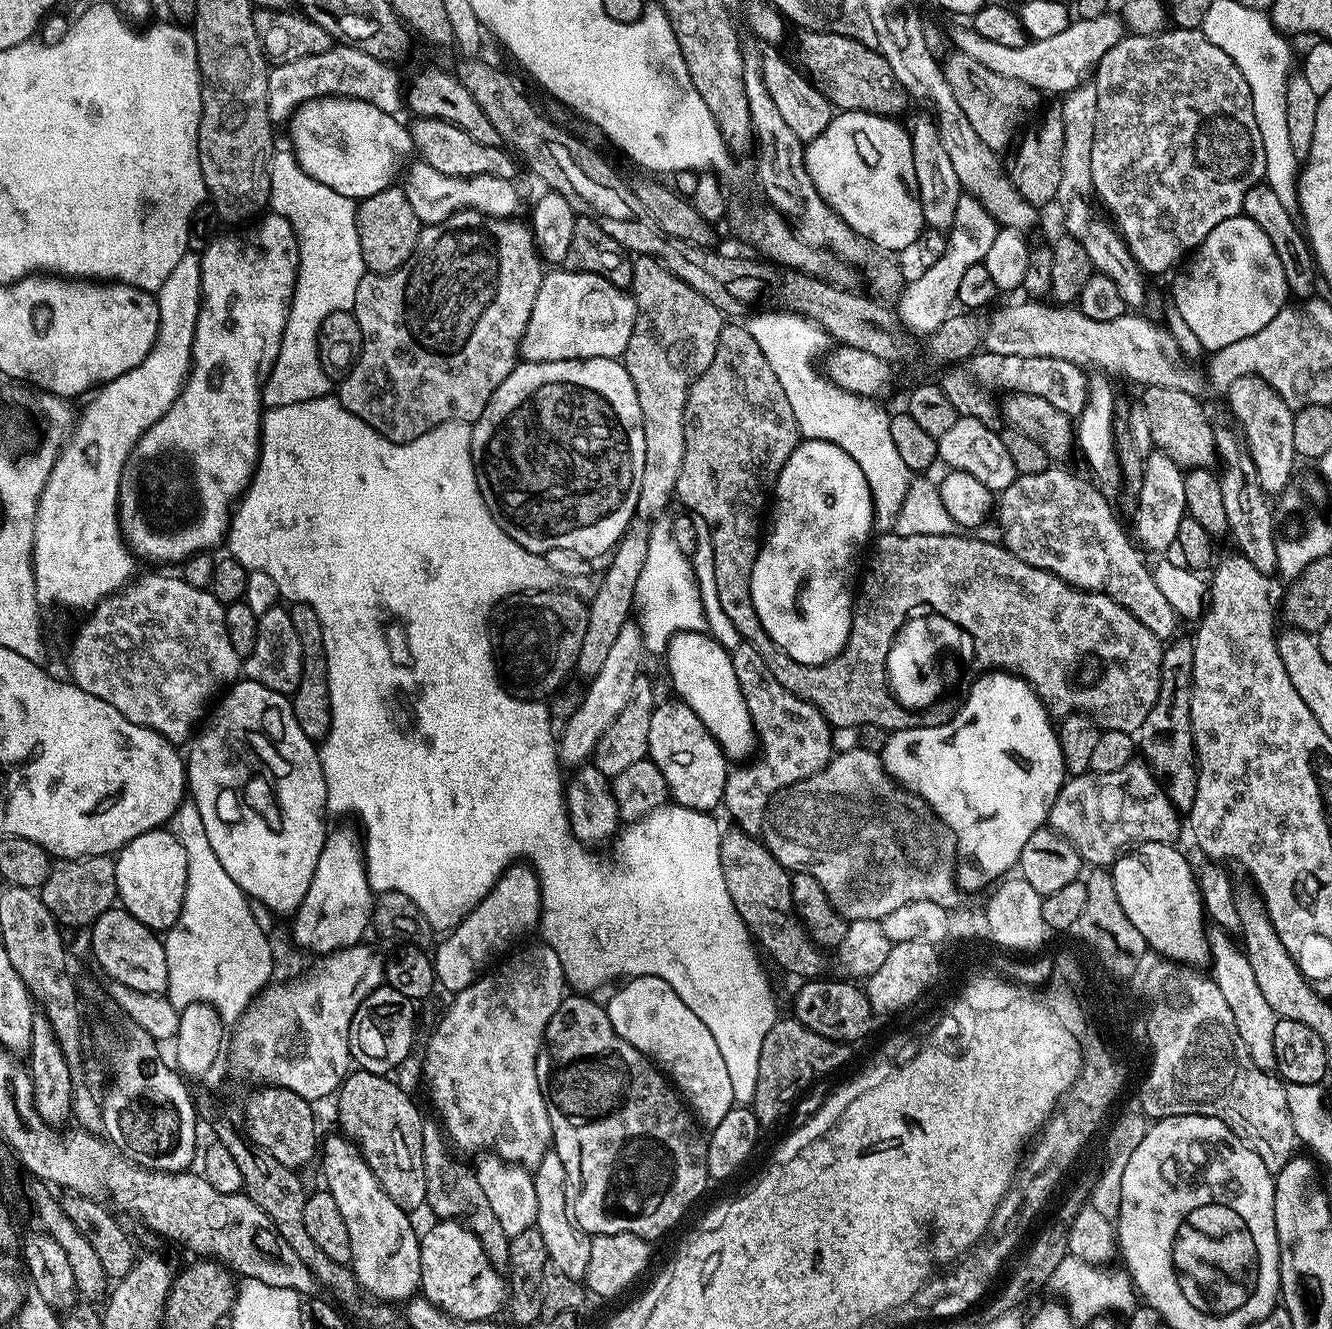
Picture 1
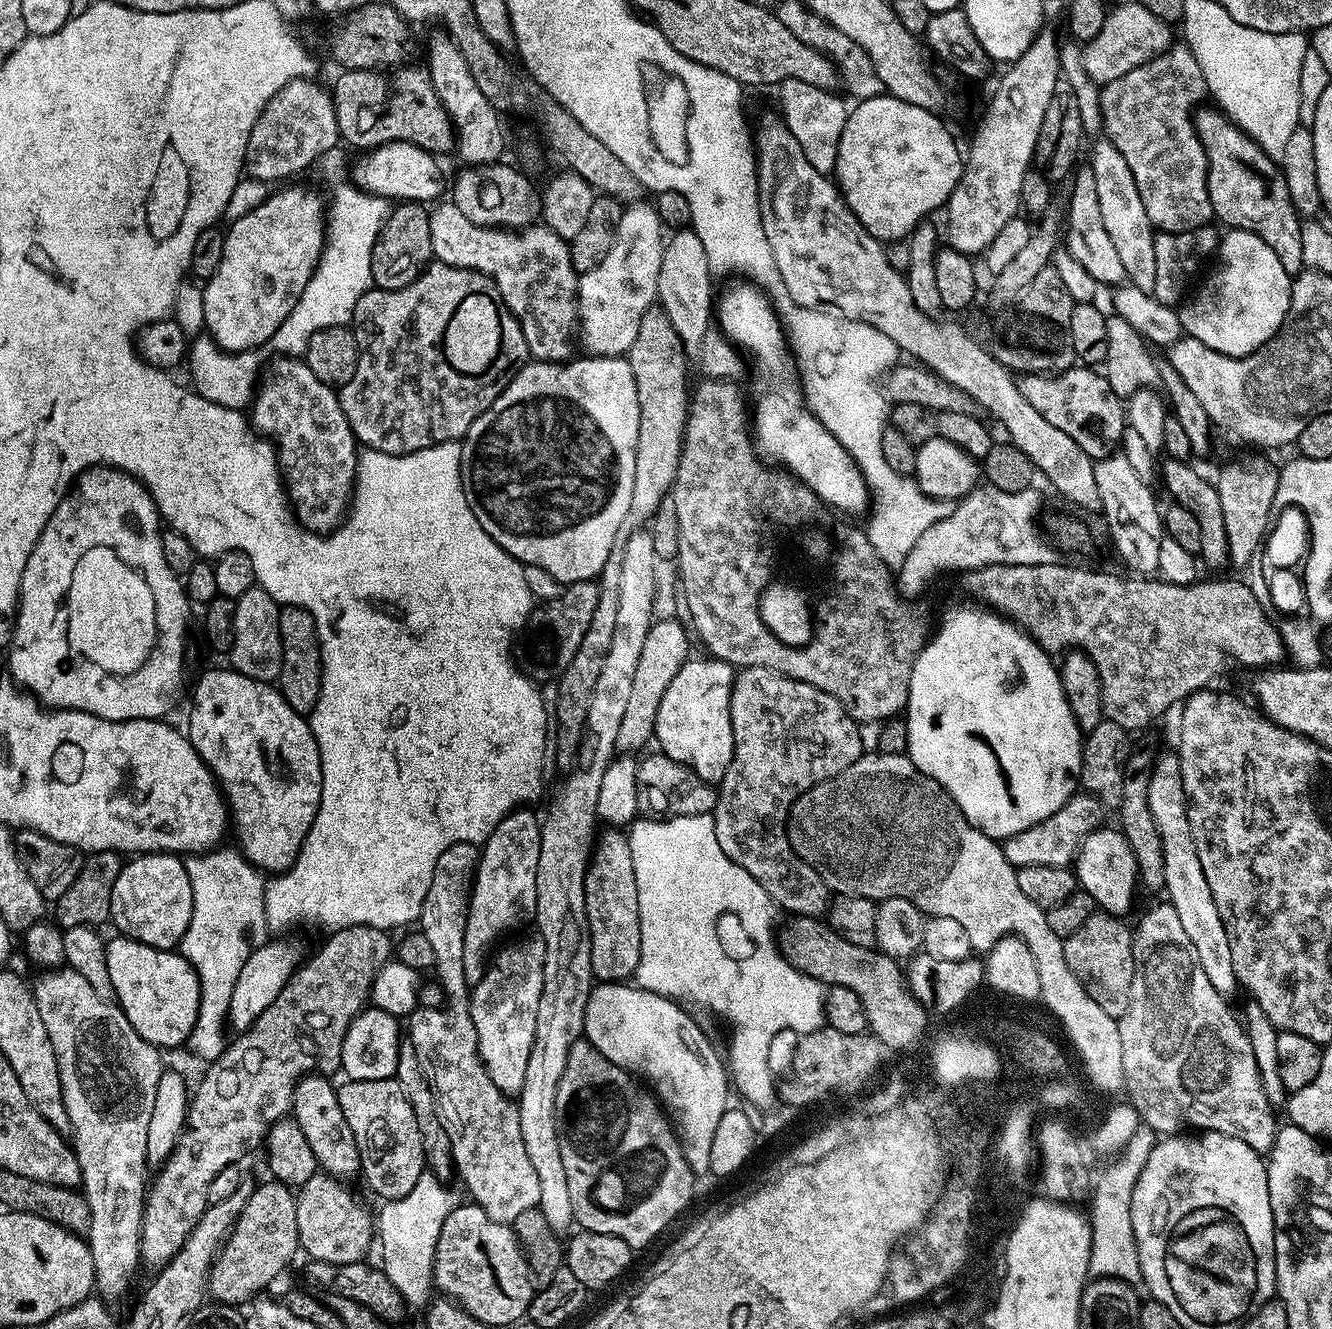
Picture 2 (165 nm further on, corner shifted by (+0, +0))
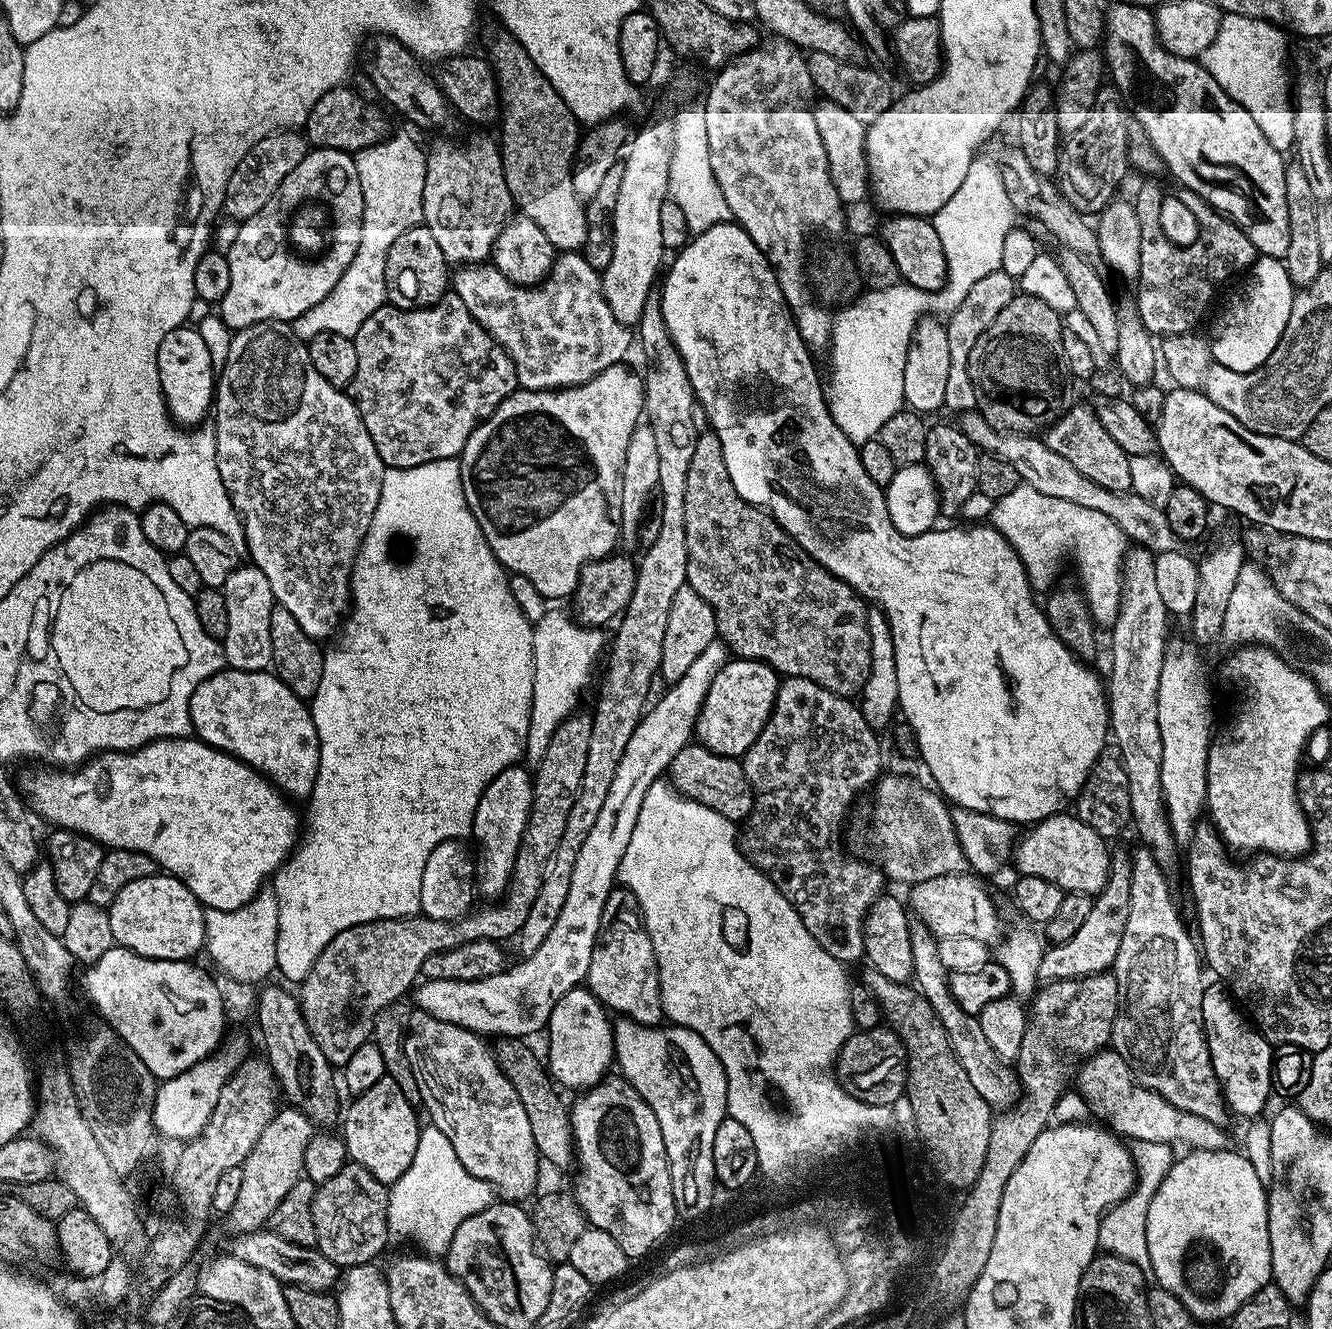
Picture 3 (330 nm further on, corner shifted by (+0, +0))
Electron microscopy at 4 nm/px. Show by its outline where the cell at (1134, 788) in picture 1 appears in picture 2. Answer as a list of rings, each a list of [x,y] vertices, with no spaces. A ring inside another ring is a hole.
[[[1077,794],[1069,798],[1058,811],[1050,814],[1042,822],[1030,826],[1030,830],[1022,830],[1022,834],[1014,834],[1003,841],[1002,847],[1006,858],[1013,868],[1022,866],[1062,866],[1069,867],[1075,861],[1080,843],[1096,828],[1105,823],[1106,809],[1096,796]]]

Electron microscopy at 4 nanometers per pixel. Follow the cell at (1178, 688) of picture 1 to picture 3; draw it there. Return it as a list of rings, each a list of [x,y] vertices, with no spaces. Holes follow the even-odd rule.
[[[1126,851],[1111,853],[1112,866],[1108,870],[1108,881],[1101,892],[1095,893],[1092,909],[1084,925],[1070,938],[1070,942],[1047,949],[1042,958],[1042,966],[1038,968],[1040,980],[1080,980],[1084,976],[1093,976],[1099,972],[1107,972],[1115,965],[1118,958],[1118,946],[1122,946],[1122,930],[1126,930],[1126,918],[1130,918],[1130,882],[1132,881],[1132,857]]]

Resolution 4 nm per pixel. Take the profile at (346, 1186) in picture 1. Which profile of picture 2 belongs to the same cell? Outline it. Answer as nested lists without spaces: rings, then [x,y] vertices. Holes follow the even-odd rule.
[[[319,1074],[305,1076],[292,1096],[291,1115],[306,1136],[319,1167],[329,1176],[349,1178],[360,1172],[360,1151],[358,1142],[354,1142],[354,1130],[350,1130],[350,1122],[346,1122],[346,1114],[342,1114],[337,1089],[334,1084],[332,1088],[332,1082]]]

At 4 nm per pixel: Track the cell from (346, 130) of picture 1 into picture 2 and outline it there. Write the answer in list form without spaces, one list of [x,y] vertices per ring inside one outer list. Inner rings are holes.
[[[395,140],[389,144],[380,144],[377,148],[365,151],[364,156],[350,172],[351,179],[357,187],[366,192],[373,192],[375,196],[383,196],[398,202],[429,202],[435,201],[436,195],[440,192],[440,164],[433,153],[426,151],[425,148],[419,148],[416,144]]]

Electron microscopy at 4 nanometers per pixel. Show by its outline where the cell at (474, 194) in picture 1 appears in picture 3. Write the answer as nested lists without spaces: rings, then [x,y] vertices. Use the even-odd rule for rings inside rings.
[[[580,252],[557,255],[548,277],[534,288],[524,288],[521,284],[510,282],[494,266],[457,267],[451,277],[450,288],[460,299],[461,305],[468,309],[468,313],[492,335],[492,339],[514,362],[517,385],[530,392],[585,384],[602,370],[621,363],[634,339],[633,329],[614,318],[614,310],[610,310],[610,302],[606,302],[604,297],[601,273],[596,272]]]

